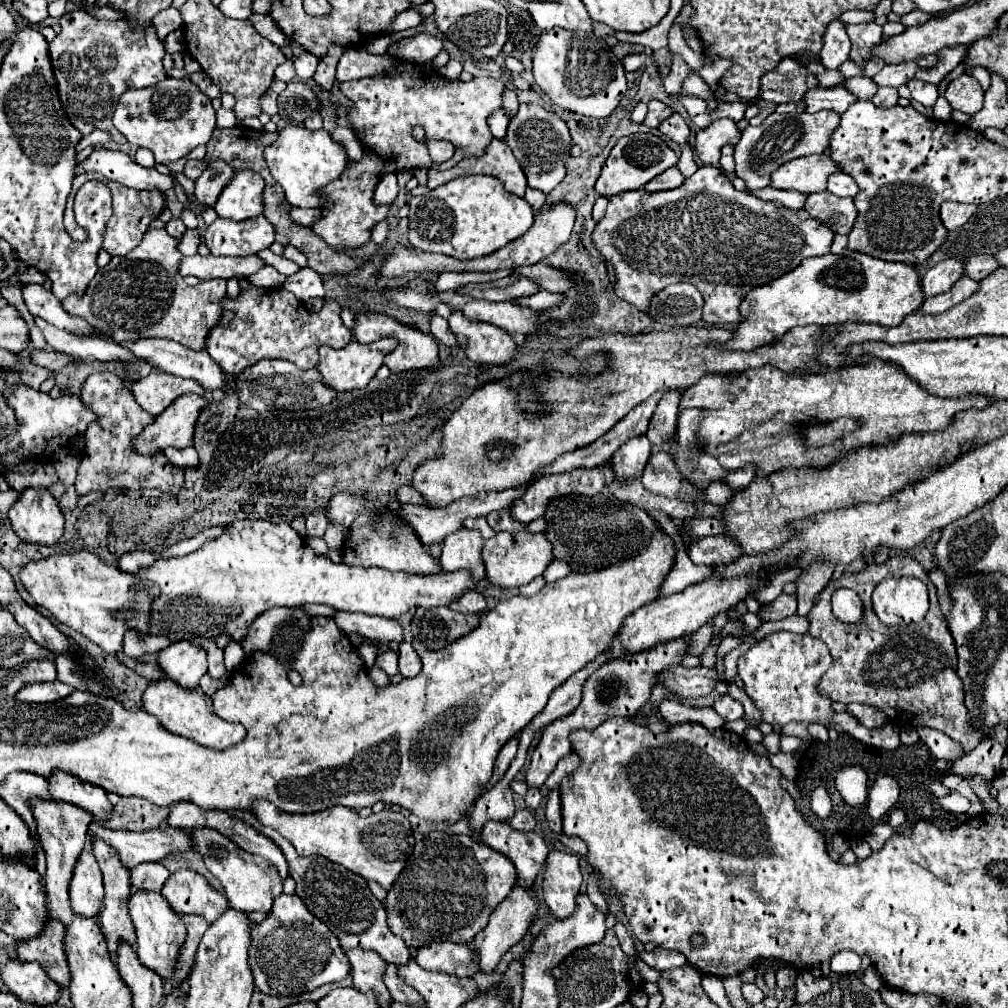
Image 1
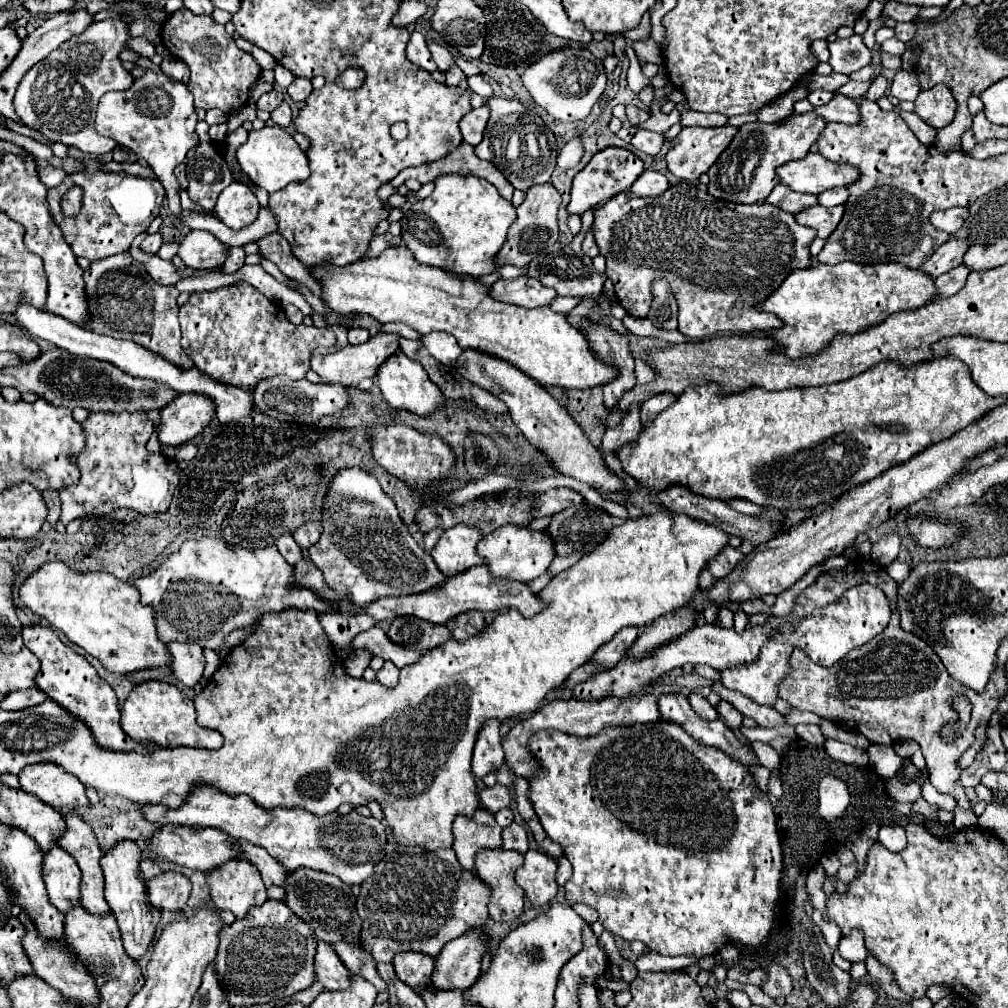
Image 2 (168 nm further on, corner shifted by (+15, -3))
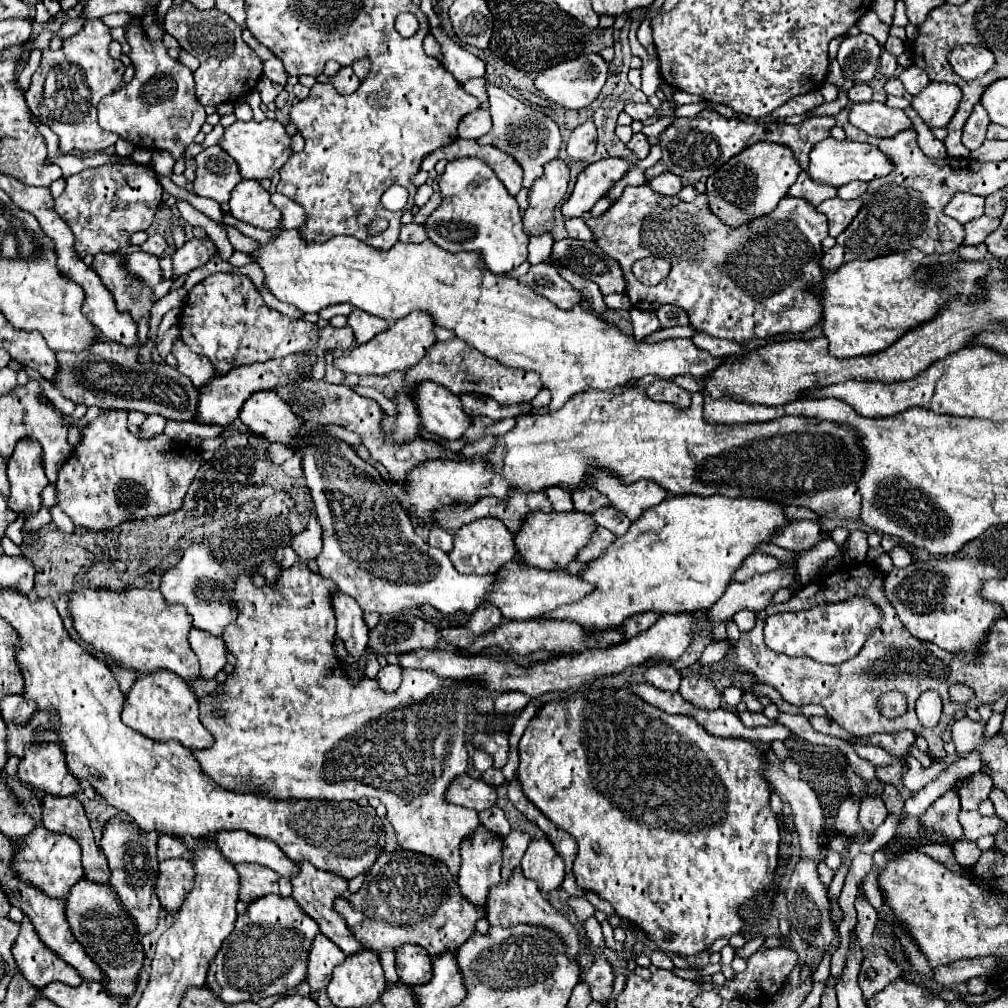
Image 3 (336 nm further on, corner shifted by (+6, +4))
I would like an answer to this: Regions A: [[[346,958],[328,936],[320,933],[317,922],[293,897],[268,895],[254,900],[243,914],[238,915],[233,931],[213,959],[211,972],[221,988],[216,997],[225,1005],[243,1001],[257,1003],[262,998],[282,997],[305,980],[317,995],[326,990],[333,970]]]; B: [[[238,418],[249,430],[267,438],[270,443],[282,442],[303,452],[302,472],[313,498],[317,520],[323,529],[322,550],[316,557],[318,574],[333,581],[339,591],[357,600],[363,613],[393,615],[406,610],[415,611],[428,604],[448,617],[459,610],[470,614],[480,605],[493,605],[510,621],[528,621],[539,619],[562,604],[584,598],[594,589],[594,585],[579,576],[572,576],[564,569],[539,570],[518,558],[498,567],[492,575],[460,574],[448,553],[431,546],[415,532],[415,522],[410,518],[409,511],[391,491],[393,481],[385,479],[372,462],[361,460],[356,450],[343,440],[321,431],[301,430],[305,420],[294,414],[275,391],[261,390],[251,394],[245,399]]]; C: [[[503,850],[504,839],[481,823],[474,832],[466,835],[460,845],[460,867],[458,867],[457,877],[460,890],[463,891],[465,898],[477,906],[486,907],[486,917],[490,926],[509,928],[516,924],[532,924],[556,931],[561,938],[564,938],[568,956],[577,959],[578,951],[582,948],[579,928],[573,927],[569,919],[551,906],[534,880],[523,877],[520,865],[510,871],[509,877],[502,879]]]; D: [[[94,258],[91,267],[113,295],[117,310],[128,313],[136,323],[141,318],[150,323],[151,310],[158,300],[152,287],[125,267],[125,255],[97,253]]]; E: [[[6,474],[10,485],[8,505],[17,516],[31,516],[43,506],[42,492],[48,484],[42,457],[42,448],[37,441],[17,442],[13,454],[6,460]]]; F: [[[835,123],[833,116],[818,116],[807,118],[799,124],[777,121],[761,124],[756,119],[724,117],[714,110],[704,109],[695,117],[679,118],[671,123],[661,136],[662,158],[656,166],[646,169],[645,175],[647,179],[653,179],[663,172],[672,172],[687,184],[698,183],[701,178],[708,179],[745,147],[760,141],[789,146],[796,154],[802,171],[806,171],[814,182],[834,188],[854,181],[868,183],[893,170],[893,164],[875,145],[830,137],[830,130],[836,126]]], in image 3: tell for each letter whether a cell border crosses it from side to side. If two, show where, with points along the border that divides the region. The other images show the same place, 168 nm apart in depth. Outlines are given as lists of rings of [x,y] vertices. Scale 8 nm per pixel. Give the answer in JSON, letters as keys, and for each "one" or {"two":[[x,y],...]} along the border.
{"A":{"two":[[319,932],[312,939],[312,945],[308,952],[306,979]]},"B":{"two":[[492,574],[493,578],[481,600],[482,604]]},"C":{"two":[[502,880],[487,891],[485,898],[486,906]]},"D":"one","E":"one","F":{"two":[[829,137],[824,137],[808,153],[806,170]]}}

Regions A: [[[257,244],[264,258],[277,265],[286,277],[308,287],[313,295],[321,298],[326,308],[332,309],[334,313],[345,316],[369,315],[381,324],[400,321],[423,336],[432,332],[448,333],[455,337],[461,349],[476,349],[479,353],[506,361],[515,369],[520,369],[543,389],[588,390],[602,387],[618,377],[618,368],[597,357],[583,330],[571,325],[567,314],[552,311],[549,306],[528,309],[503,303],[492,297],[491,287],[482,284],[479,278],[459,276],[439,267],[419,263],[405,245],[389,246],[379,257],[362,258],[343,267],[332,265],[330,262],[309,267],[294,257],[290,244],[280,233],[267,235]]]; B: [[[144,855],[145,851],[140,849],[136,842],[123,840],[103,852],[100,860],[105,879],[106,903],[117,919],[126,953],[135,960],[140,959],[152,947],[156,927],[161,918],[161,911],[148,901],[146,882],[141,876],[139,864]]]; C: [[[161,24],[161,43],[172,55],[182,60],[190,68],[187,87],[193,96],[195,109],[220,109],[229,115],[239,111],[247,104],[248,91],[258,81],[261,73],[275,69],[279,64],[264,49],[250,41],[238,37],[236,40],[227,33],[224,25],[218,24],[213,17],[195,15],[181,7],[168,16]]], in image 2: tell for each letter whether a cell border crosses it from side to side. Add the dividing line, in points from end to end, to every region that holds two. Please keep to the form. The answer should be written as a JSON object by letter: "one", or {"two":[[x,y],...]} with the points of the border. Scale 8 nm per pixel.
{"A":{"two":[[307,266],[309,274],[320,286],[321,297]]},"B":"one","C":{"two":[[235,40],[234,42],[239,47],[252,56],[262,71]]}}

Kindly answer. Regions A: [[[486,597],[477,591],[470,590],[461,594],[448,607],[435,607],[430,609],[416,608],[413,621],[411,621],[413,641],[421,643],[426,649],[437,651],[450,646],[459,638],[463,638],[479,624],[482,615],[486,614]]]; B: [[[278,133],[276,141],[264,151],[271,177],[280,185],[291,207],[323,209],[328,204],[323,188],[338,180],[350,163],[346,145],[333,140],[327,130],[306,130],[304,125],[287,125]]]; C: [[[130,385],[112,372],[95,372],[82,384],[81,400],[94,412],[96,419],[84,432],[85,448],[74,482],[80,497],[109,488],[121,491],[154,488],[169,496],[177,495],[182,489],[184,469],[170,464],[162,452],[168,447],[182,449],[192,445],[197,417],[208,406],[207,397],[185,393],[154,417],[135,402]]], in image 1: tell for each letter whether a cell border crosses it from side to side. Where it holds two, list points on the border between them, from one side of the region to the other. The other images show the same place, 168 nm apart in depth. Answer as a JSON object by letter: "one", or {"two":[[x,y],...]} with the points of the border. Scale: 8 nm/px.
{"A":{"two":[[447,607],[466,614],[485,611]]},"B":"one","C":{"two":[[155,417],[131,441],[131,446],[141,454],[161,453]]}}

